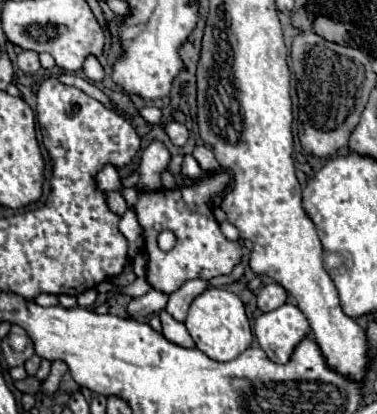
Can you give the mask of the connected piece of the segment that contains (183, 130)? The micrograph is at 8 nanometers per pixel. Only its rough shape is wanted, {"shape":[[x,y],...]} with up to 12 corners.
{"shape":[[177,121],[167,123],[165,131],[177,147],[189,139],[187,127]]}

